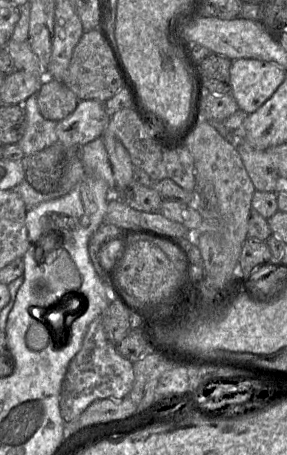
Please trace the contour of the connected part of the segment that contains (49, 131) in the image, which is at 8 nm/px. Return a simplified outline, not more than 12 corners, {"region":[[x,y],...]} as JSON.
{"region":[[37,94],[23,103],[26,127],[18,144],[25,156],[58,141],[58,121],[45,119]]}

